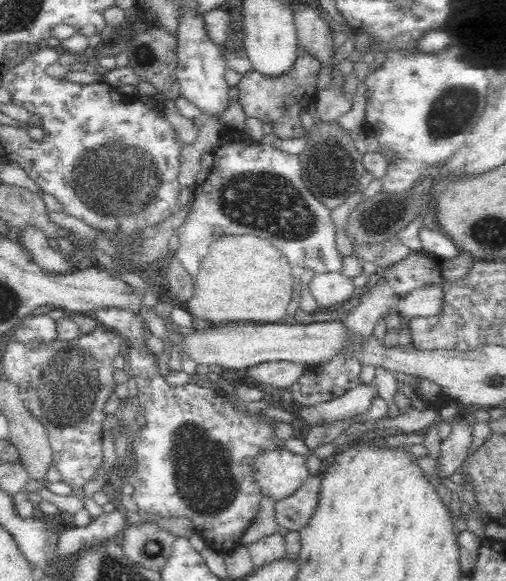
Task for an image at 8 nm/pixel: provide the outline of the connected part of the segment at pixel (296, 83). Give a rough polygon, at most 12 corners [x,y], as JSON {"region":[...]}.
{"region":[[298,42],[292,68],[253,66],[236,85],[249,118],[279,140],[305,137],[321,62]]}

